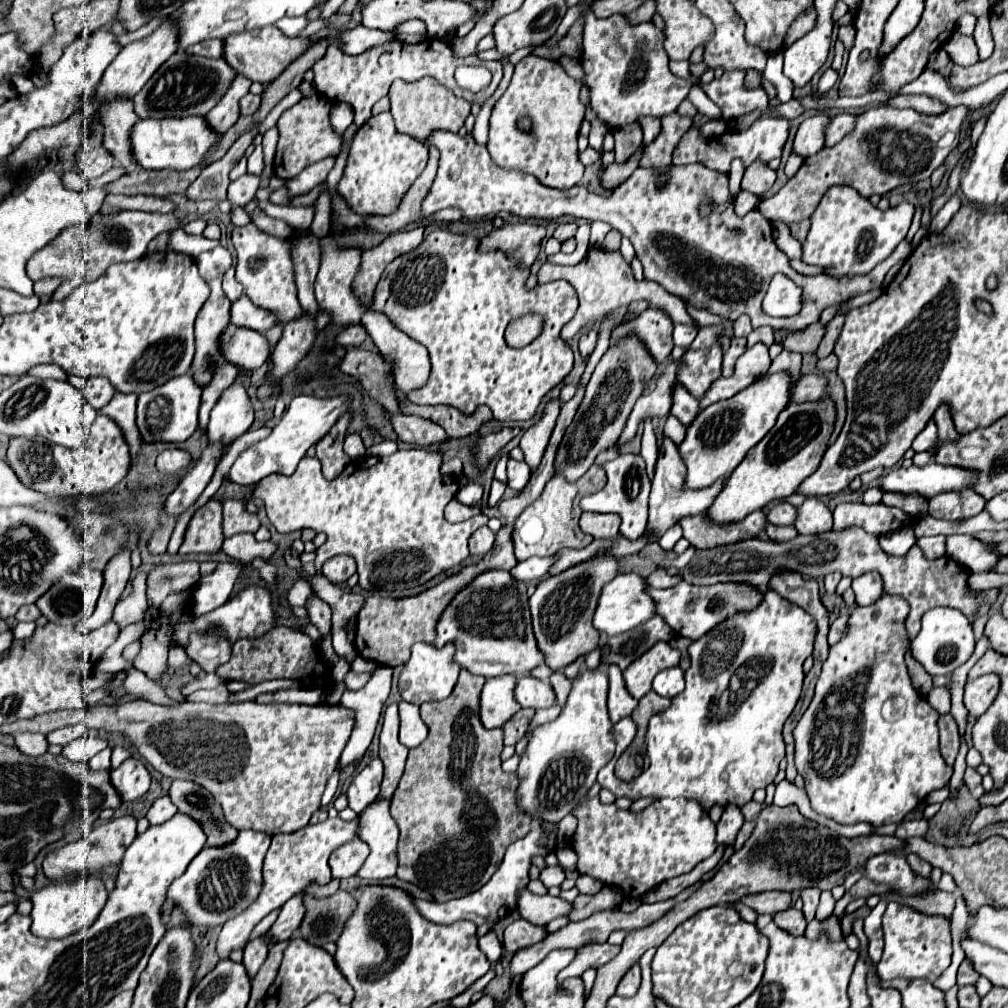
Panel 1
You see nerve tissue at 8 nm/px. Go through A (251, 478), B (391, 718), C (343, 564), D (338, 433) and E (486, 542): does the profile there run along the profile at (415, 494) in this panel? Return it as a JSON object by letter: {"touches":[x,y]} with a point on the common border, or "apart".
{"A":{"touches":[281,474]},"B":"apart","C":{"touches":[341,554]},"D":{"touches":[323,473]},"E":{"touches":[470,536]}}

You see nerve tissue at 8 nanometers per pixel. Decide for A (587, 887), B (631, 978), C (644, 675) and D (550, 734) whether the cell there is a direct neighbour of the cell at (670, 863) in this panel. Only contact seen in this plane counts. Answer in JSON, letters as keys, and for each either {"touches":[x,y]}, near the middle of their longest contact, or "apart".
{"A":{"touches":[592,877]},"B":"apart","C":"apart","D":{"touches":[578,804]}}

